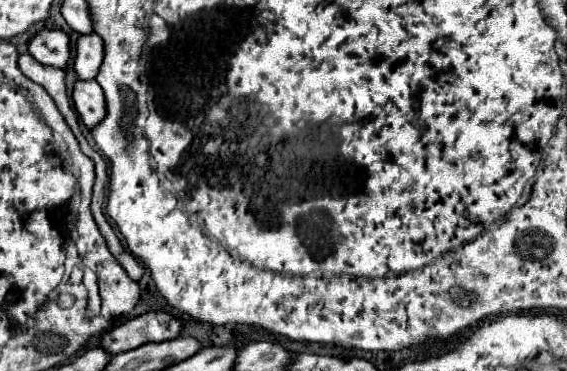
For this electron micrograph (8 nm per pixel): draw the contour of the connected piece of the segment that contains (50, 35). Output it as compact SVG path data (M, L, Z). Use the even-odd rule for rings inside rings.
M43 29L39 31L31 43L29 43L29 53L47 67L57 67L65 69L69 59L71 59L71 49L69 49L69 37L63 31L57 29Z

